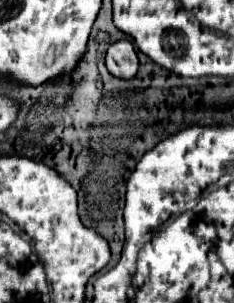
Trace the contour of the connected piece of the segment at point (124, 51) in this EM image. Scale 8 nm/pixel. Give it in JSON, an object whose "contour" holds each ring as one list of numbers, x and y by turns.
{"contour":[[130,40,110,44,106,52,106,68,118,78,132,78,138,72,138,56]]}

